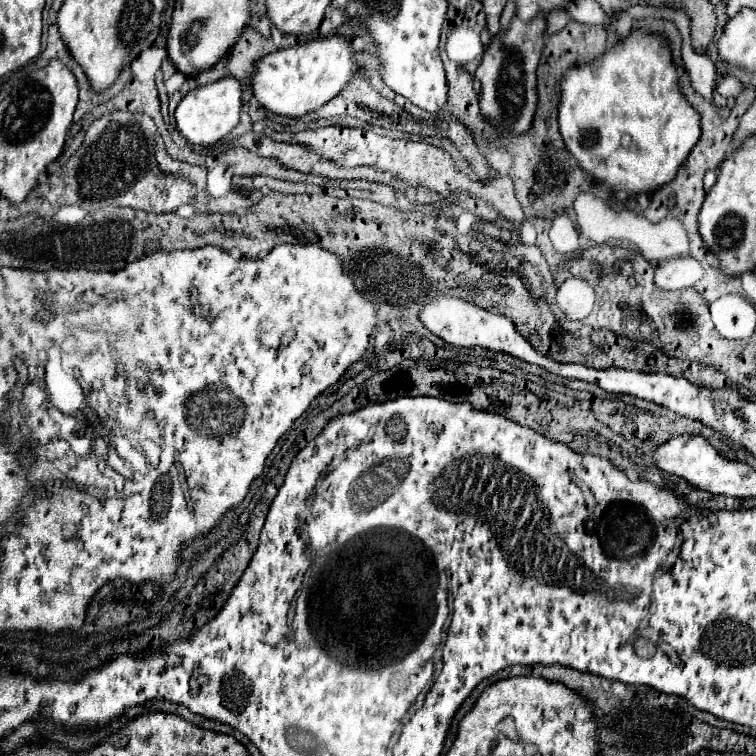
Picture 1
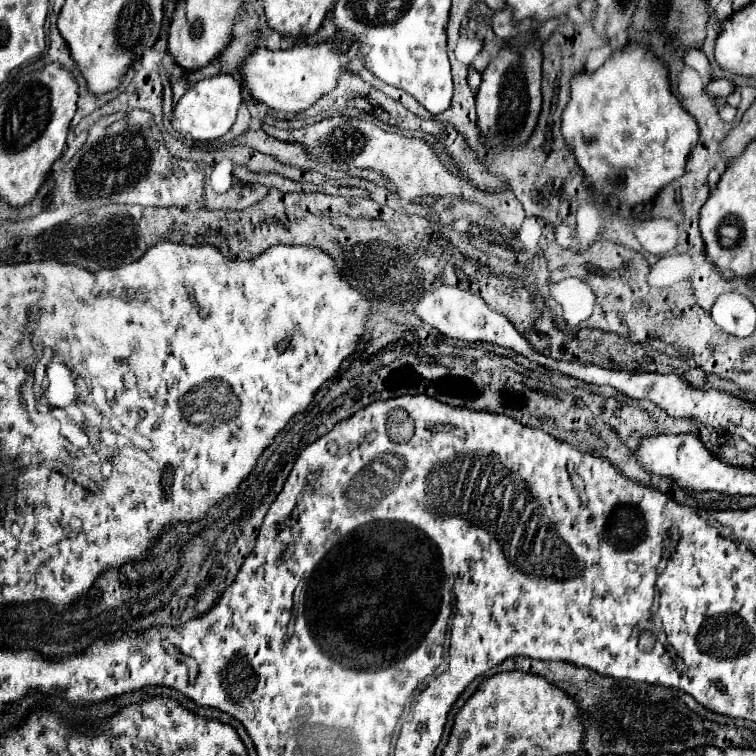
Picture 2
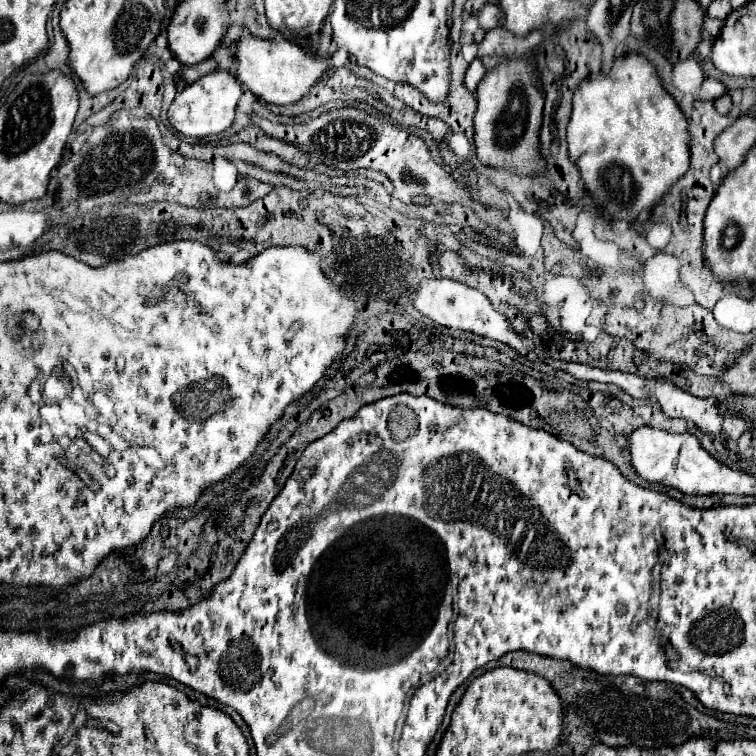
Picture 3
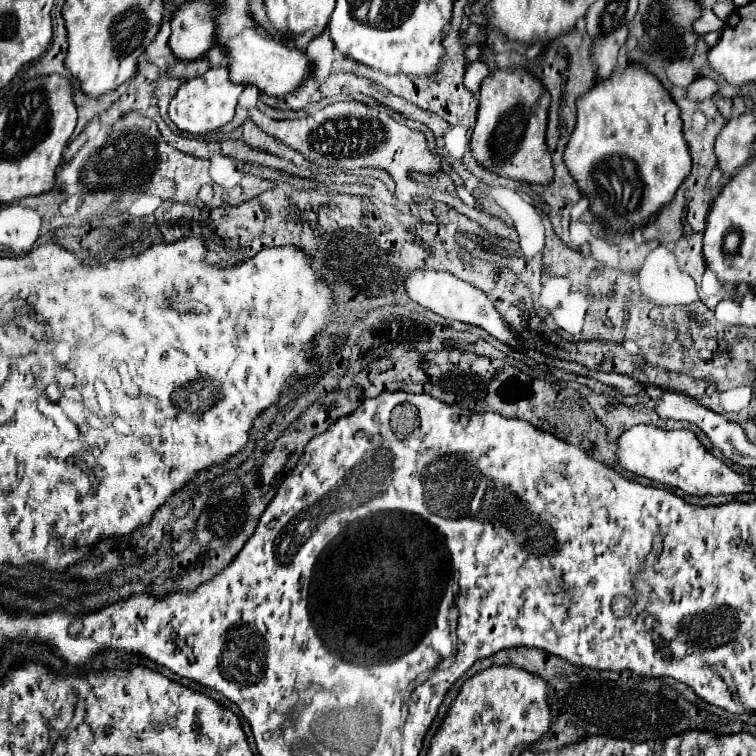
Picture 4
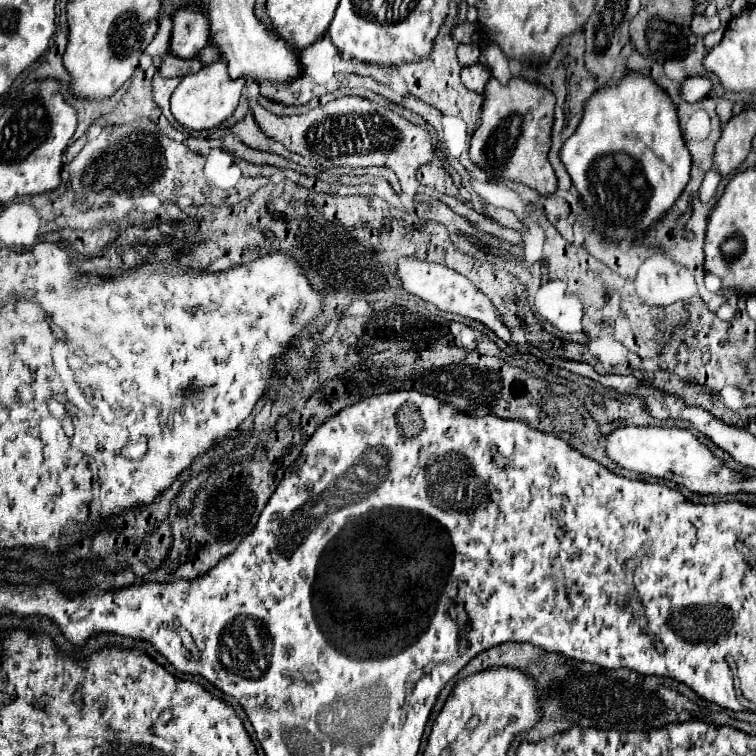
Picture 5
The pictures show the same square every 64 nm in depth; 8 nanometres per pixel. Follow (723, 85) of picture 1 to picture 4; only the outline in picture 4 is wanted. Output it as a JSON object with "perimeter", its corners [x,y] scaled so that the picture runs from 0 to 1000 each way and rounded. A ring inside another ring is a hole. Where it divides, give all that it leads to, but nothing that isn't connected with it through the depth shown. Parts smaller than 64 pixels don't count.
{"perimeter":[[[921,103],[921,106],[910,114],[907,127],[910,127],[910,132],[915,132],[915,135],[926,135],[926,132],[942,130],[947,122],[950,122],[950,111],[947,111],[942,103]]]}

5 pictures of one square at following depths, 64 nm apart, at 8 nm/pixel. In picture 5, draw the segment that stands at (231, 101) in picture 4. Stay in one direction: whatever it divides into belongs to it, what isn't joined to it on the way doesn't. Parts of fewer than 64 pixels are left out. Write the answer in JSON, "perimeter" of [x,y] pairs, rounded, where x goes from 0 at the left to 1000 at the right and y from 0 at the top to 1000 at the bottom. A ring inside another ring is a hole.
{"perimeter":[[[286,79],[286,82],[275,85],[275,87],[270,87],[265,95],[249,98],[249,101],[241,103],[241,108],[228,122],[228,130],[225,130],[228,151],[249,172],[283,169],[312,146],[320,116],[323,116],[323,108],[325,108],[323,101],[317,101],[317,106],[304,106],[302,93],[299,93],[299,82]]]}

